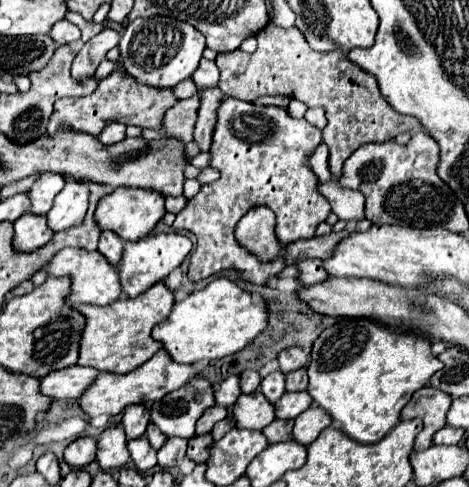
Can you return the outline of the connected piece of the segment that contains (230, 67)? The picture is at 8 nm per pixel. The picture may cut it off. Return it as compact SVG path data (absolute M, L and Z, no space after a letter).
M267 26L257 34L257 50L255 52L243 52L243 50L235 50L229 54L219 54L217 56L217 66L221 70L221 80L219 80L219 88L233 98L245 100L245 102L253 102L257 96L273 96L273 94L281 94L281 96L289 96L289 98L297 98L305 104L319 104L325 112L327 112L327 126L323 128L323 142L329 146L329 166L335 178L341 176L341 168L343 162L363 144L367 142L387 142L393 140L397 134L401 132L415 132L421 130L421 122L413 116L405 116L399 112L393 112L393 108L389 108L389 104L385 104L385 98L381 96L379 84L377 80L373 80L373 76L369 76L369 72L357 68L341 50L333 50L333 52L317 52L309 46L309 42L305 40L305 36L301 36L301 30L297 30L295 26L285 30L279 26Z

